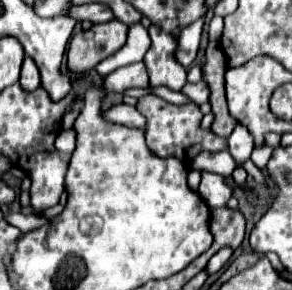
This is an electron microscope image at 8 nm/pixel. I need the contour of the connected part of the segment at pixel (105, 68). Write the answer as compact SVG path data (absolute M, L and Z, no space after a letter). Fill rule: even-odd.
M133 23L129 27L129 35L127 35L125 45L119 51L115 51L111 57L103 59L95 69L101 75L109 75L111 71L115 71L119 67L125 67L125 65L143 61L143 55L147 53L149 45L151 45L151 41L149 41L147 29L141 23Z

